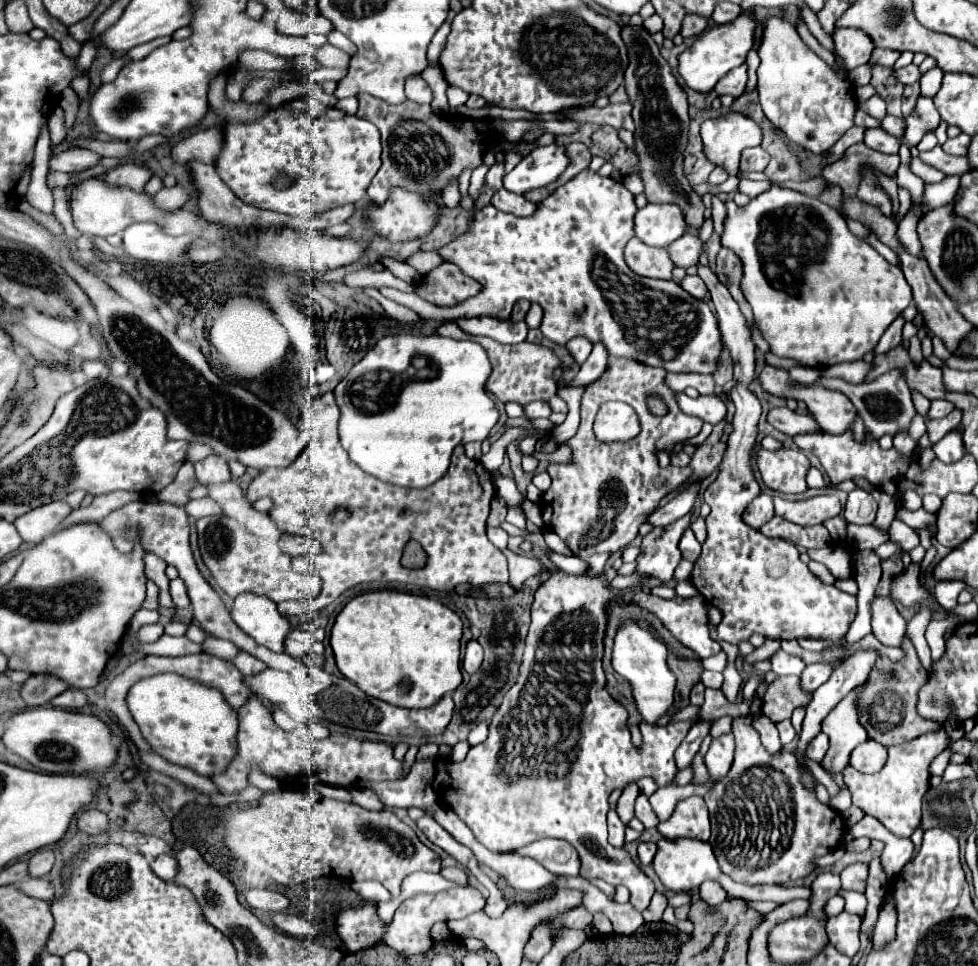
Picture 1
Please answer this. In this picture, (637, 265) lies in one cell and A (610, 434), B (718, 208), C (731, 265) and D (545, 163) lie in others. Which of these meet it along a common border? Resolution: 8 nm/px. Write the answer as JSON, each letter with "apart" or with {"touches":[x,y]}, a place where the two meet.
{"A":"apart","B":"apart","C":"apart","D":"apart"}

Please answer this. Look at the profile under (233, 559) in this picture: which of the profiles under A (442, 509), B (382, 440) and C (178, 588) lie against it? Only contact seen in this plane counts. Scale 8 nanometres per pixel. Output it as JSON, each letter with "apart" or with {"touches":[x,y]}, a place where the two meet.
{"A":{"touches":[303,572]},"B":"apart","C":"apart"}

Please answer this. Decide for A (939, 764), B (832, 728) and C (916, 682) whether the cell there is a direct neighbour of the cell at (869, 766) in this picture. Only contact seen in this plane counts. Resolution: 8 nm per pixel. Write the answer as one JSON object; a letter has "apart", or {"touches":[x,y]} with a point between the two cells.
{"A":"apart","B":{"touches":[855,747]},"C":{"touches":[877,743]}}

